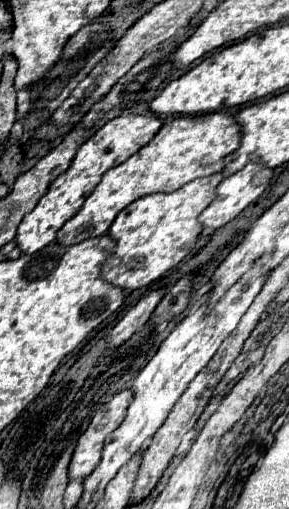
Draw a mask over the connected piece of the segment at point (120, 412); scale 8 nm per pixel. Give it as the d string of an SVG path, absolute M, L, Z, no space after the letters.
M122 390L94 414L86 432L78 438L70 462L70 478L86 478L88 474L92 474L92 470L100 462L106 436L110 436L110 432L122 424L126 408L132 402L132 396L134 396L132 390Z

